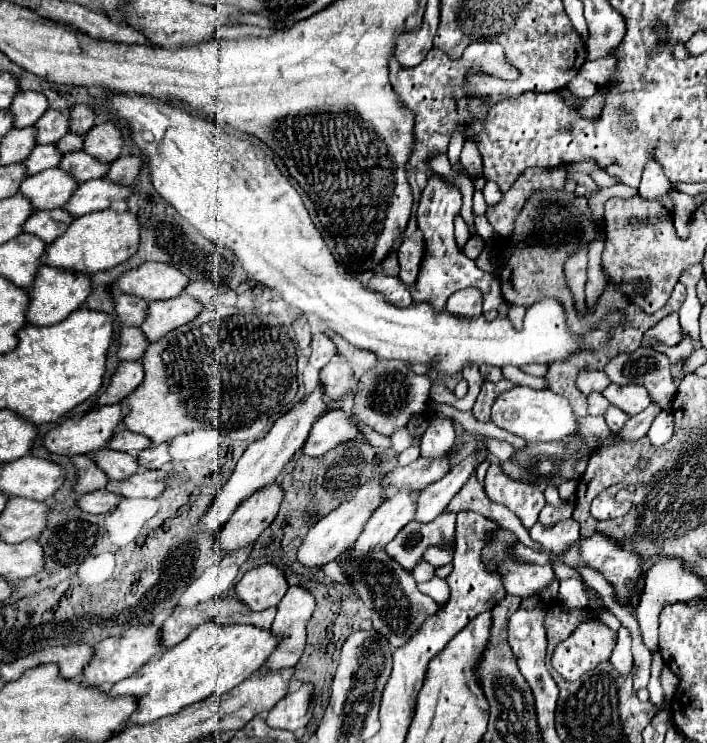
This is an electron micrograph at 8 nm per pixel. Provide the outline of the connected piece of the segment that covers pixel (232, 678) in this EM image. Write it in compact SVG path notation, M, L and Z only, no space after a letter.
M201 624L183 642L175 644L175 648L169 648L161 656L143 664L143 668L139 668L139 672L135 672L135 676L129 676L127 680L113 684L109 694L111 696L135 696L139 700L139 708L131 716L129 724L149 724L149 722L159 720L163 716L175 714L189 704L201 702L203 698L209 698L211 694L225 694L225 692L233 690L245 678L249 678L253 672L257 672L265 666L267 658L277 650L279 642L281 642L279 634L275 634L271 630L255 628L253 624L227 624L227 626Z

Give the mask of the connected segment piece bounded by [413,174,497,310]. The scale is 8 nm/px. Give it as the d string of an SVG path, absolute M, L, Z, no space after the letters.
M439 174L429 176L427 186L421 192L419 206L417 206L417 226L423 230L423 236L425 236L425 258L421 264L419 280L413 288L415 290L413 300L429 302L433 304L435 310L443 310L447 298L461 288L469 288L469 286L479 288L485 298L491 296L493 290L497 290L497 282L493 274L477 268L477 264L473 260L467 260L467 256L463 256L463 252L459 252L455 244L453 222L455 222L455 216L459 216L461 212L461 204L463 204L463 196L457 186L447 184Z

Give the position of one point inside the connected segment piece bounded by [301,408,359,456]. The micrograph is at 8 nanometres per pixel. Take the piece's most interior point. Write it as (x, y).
(334, 427)

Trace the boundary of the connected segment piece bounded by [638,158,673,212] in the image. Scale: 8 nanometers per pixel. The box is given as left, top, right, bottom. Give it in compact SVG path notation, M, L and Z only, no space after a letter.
M649 158L645 164L645 170L643 170L638 192L641 192L643 198L651 198L651 200L659 198L665 204L665 208L669 212L673 212L673 204L667 198L669 190L671 190L671 182L665 178L661 164L657 162L657 158Z

